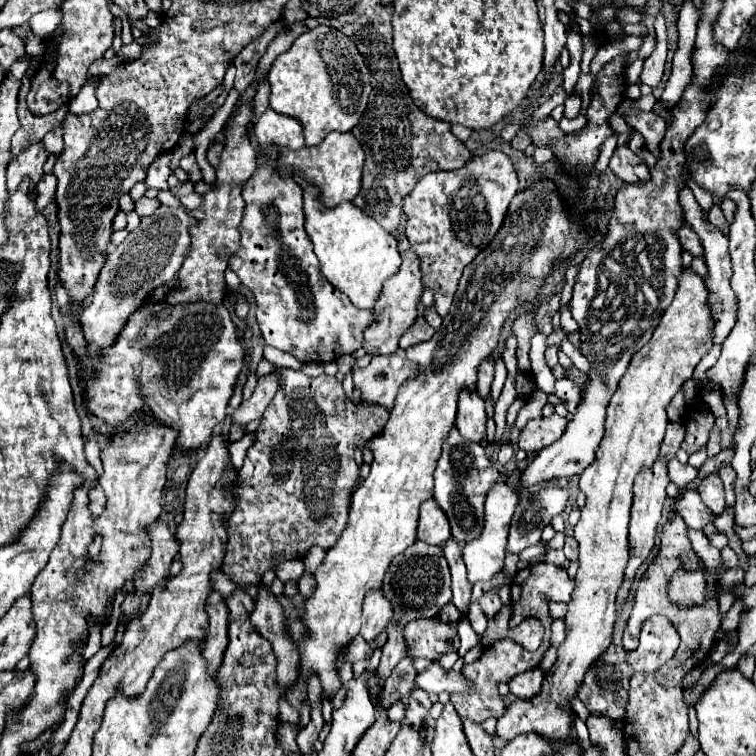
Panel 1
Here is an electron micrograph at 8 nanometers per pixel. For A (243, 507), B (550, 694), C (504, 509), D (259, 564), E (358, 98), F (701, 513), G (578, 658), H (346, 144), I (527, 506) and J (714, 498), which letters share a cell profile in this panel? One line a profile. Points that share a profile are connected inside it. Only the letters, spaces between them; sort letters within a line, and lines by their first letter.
A D
B G
C
E
F
H
I
J

